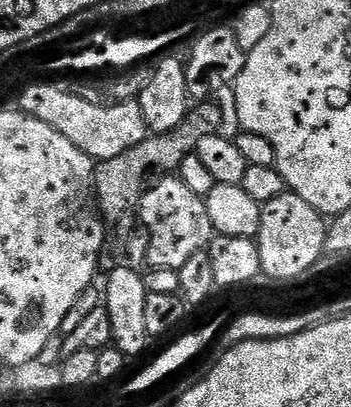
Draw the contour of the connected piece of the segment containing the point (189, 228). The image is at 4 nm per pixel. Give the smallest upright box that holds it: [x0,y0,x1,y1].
[139,176,215,271]

